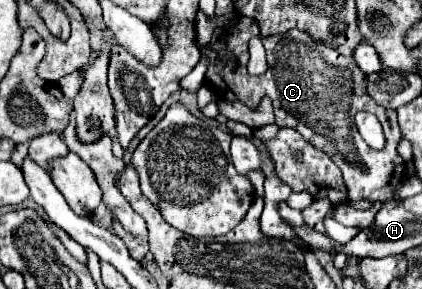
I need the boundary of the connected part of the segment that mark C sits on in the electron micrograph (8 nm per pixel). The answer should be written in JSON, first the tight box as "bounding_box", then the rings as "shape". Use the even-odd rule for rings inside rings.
{"bounding_box":[200,20,405,202],"shape":[[[252,20],[250,26],[232,24],[224,32],[224,42],[228,50],[234,54],[234,62],[220,62],[216,50],[204,46],[200,54],[210,60],[216,72],[222,76],[226,88],[234,94],[236,100],[246,104],[248,108],[256,110],[264,96],[272,100],[274,108],[274,124],[294,128],[300,132],[312,146],[324,150],[342,170],[342,176],[352,202],[356,200],[370,200],[370,202],[386,202],[394,196],[394,180],[403,180],[405,172],[404,160],[400,160],[396,152],[396,144],[402,138],[398,130],[398,122],[392,108],[384,108],[376,104],[366,90],[366,74],[356,66],[352,56],[342,56],[338,50],[326,46],[324,42],[312,40],[306,32],[292,28],[284,34],[274,34],[262,38],[266,48],[268,70],[260,76],[250,76],[246,72],[248,64],[248,40],[258,36],[258,24]],[[366,110],[374,112],[380,118],[382,130],[386,138],[382,150],[372,150],[358,134],[354,124],[354,114]]]}

